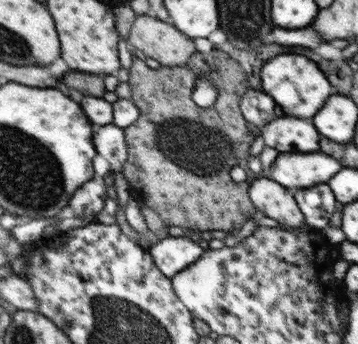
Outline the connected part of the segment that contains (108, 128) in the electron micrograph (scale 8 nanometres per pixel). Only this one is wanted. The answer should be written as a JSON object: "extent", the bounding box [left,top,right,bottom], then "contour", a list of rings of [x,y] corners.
{"extent":[92,123,128,172],"contour":[[[114,123],[95,127],[92,142],[97,154],[110,163],[111,172],[123,172],[124,162],[128,158],[125,132]]]}

